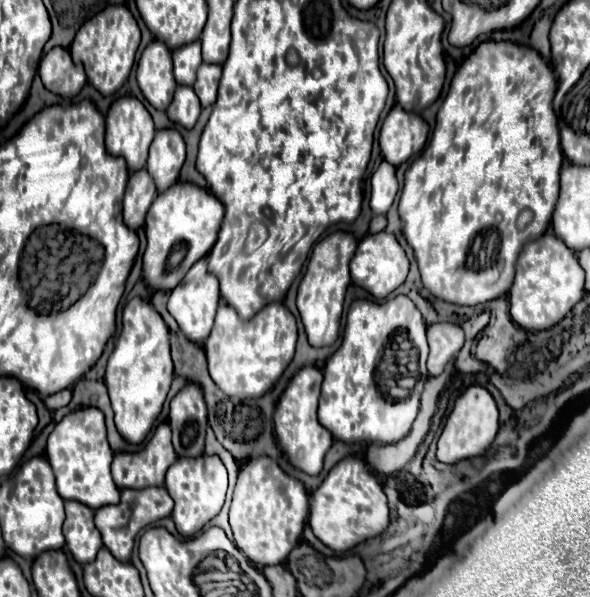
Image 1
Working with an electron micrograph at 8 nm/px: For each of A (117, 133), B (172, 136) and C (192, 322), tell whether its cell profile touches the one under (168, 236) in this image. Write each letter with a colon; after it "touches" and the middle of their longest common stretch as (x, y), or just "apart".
A: apart
B: touches (168, 187)
C: touches (187, 272)

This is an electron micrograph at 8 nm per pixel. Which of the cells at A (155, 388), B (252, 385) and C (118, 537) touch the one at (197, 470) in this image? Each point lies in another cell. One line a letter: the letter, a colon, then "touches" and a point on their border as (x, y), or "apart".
A: apart
B: apart
C: touches (171, 499)

